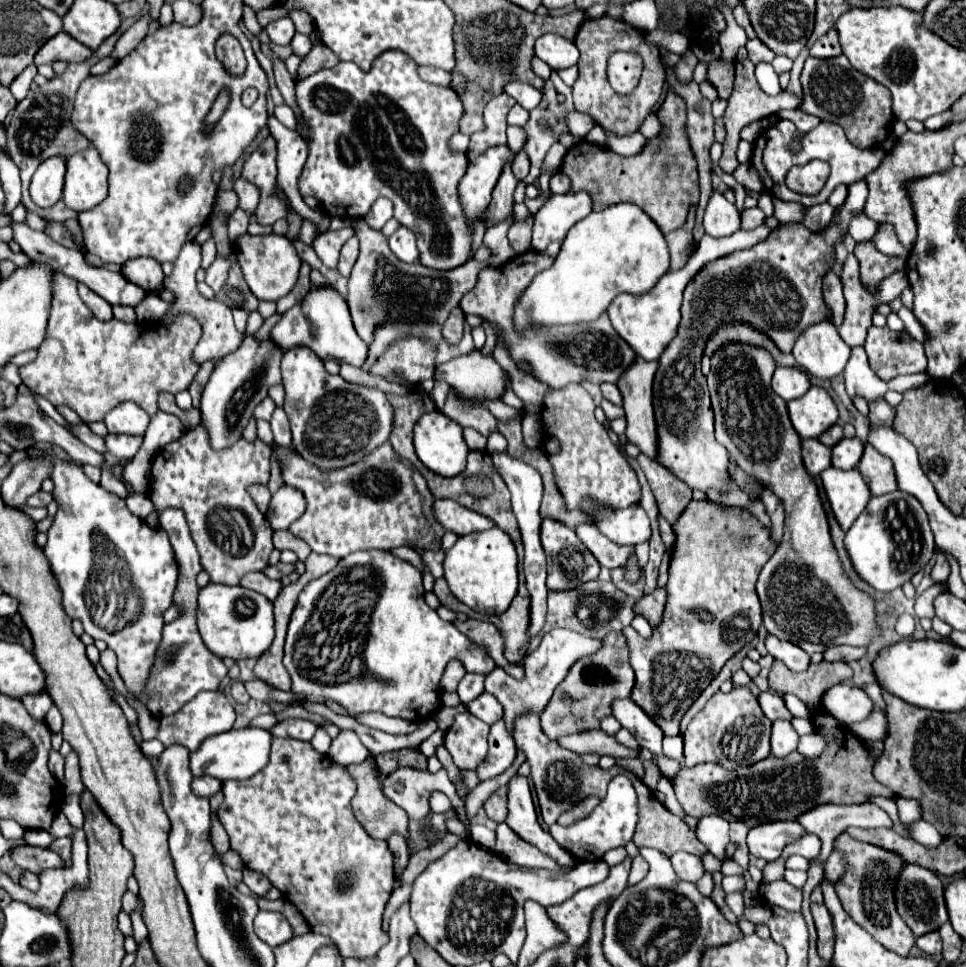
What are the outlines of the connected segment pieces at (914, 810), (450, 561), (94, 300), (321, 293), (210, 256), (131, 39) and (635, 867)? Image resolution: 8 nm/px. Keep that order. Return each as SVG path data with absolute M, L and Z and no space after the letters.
M898 798L896 806L898 806L898 818L902 824L912 824L912 822L922 818L922 810L920 810L920 804L916 800Z
M498 526L458 538L446 552L444 572L452 594L476 612L504 612L518 590L518 554L512 538Z
M78 284L78 292L80 292L80 298L84 300L84 304L92 310L92 314L96 318L100 318L100 320L110 320L112 318L112 306L106 304L106 300L102 300L98 294L94 294L84 284Z
M312 288L302 302L282 314L282 320L272 328L270 338L284 350L306 346L320 360L336 360L346 362L350 366L360 368L368 356L368 344L362 344L362 338L354 332L354 324L350 324L350 312L346 302L334 288Z
M213 238L202 245L202 268L206 270L216 259L217 247Z
M144 16L144 18L140 18L128 32L124 32L122 38L118 40L114 52L112 52L112 58L114 58L114 60L122 60L124 56L128 56L128 54L136 48L136 44L146 36L148 26L150 26L150 16Z
M642 856L632 858L632 868L630 868L630 878L628 878L628 882L630 882L630 884L638 884L646 874L648 874L648 862L646 862Z

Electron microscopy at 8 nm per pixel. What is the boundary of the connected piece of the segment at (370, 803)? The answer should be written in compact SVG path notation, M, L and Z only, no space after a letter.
M368 758L362 764L350 764L346 766L346 770L350 772L350 776L354 776L354 782L358 786L356 796L352 798L352 810L354 816L360 820L360 824L366 828L366 832L374 838L384 838L384 840L388 840L392 834L402 834L404 840L408 842L408 816L406 812L402 812L402 808L398 808L394 802L384 798L382 778L374 758Z

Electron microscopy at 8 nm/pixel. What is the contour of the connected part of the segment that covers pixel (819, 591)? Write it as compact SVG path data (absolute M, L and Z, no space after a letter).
M732 342L718 348L710 360L712 360L712 370L706 378L708 378L708 390L710 390L714 418L716 418L716 440L726 446L726 450L730 452L730 458L748 476L754 476L758 482L762 482L762 486L770 488L780 498L786 512L782 544L778 546L770 562L762 568L756 584L766 630L782 640L788 640L800 646L808 654L824 652L826 648L836 644L868 646L870 640L880 634L880 626L876 622L876 616L878 616L876 600L870 594L858 590L842 568L842 562L838 558L838 552L830 536L828 516L822 506L816 482L802 464L800 436L792 428L786 402L770 388L770 380L776 370L776 362L772 354L758 346Z

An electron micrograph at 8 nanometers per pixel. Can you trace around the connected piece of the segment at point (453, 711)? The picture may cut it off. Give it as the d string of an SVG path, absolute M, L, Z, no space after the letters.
M460 704L460 706L456 706L456 708L442 706L442 708L434 714L434 720L438 722L438 728L444 732L444 730L448 730L448 728L450 728L450 724L452 724L454 716L456 716L458 712L464 712L464 710L466 710L466 706L464 706L464 704Z

